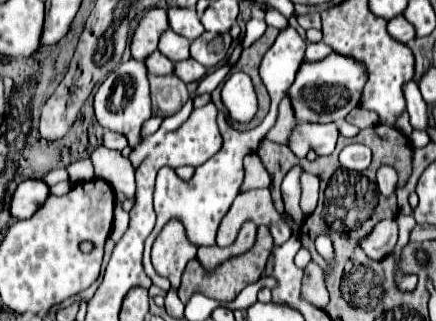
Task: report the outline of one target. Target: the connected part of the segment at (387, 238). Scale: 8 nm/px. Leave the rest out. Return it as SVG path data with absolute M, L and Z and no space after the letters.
M394 219L390 221L380 221L366 237L362 237L358 241L358 247L372 259L380 261L382 257L386 257L386 253L392 251L392 247L396 245L398 239L398 225Z

